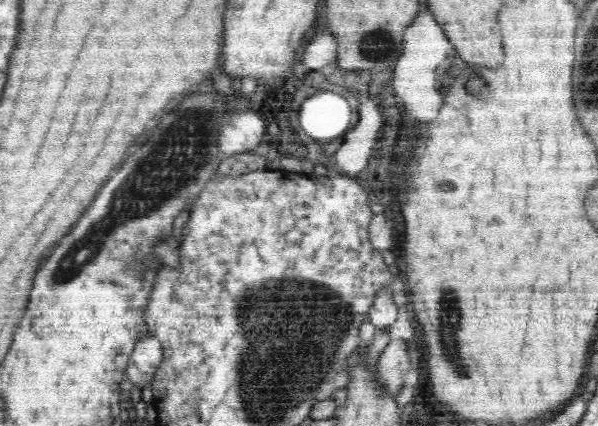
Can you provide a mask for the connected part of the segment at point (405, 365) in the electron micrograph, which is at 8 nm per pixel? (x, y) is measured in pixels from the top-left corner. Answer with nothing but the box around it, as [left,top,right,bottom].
[374,339,411,396]

